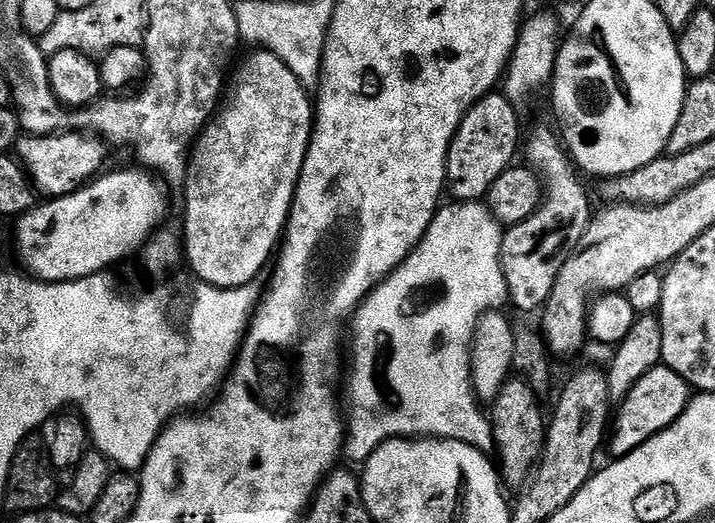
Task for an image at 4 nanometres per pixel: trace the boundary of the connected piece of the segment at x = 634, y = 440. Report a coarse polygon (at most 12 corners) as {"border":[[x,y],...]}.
{"border":[[661,362],[623,397],[610,438],[630,454],[688,408],[694,389]]}

